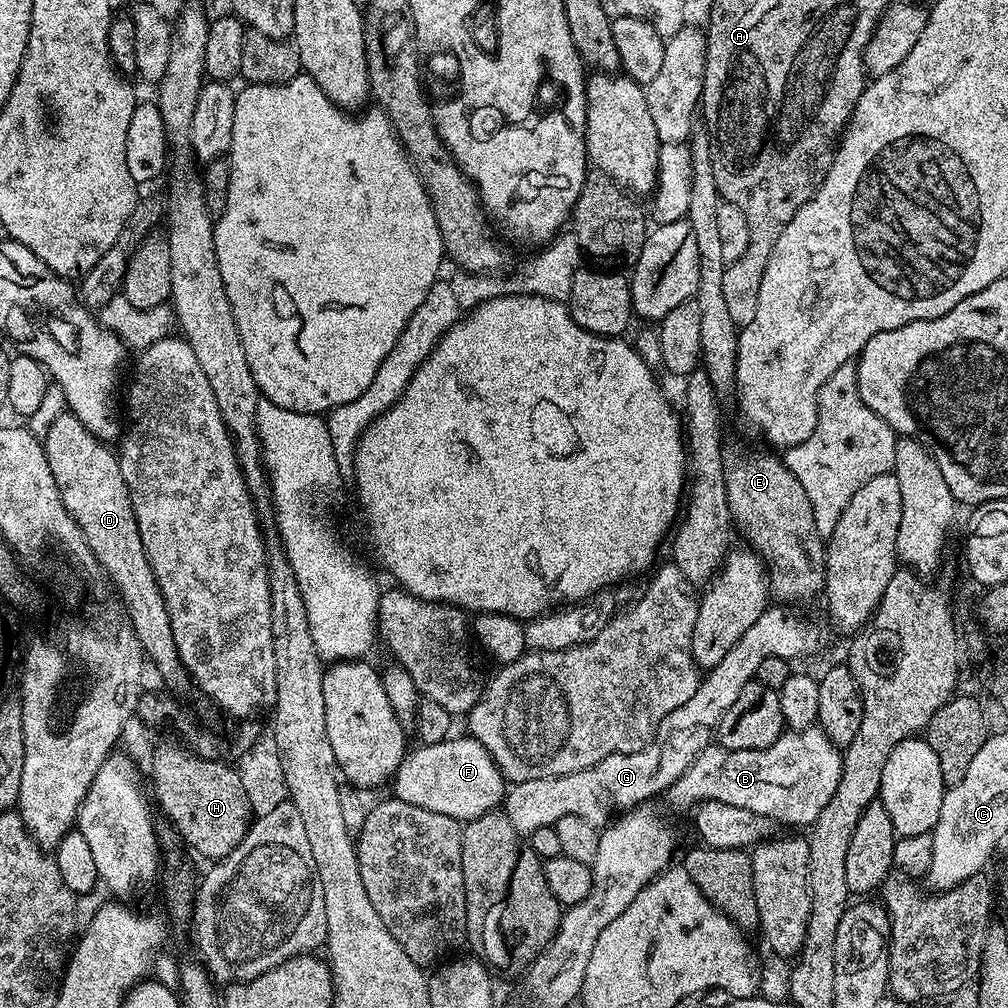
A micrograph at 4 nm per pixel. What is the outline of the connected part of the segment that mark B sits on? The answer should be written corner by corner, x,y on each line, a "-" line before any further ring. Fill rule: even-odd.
818,726
794,732
785,731
772,745
762,750
726,750
719,746
709,746
694,758
694,762
668,789
666,796
680,808
691,809
705,800
726,802
726,806
742,806
742,810
754,810
754,814
769,816
779,825
804,824
811,826
822,814
826,802
834,798
834,790
838,790
838,778
842,778
841,749

